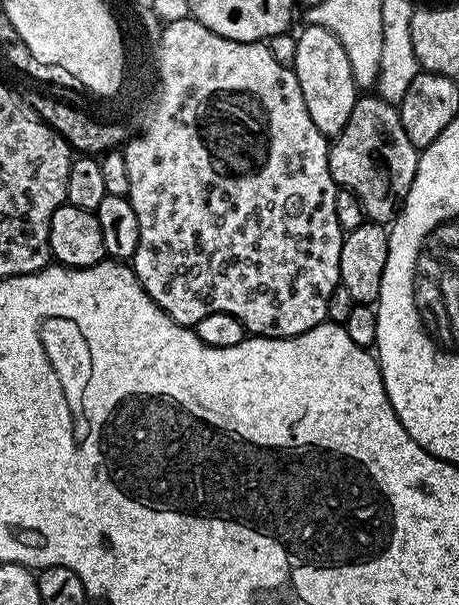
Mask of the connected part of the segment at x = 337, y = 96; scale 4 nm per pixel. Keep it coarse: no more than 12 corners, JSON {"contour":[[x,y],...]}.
{"contour":[[322,25],[296,34],[291,68],[326,139],[359,90],[343,43]]}

